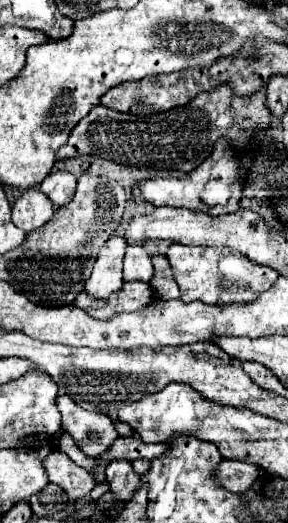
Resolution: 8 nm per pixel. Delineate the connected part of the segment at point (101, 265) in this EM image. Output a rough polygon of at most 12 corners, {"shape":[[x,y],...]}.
{"shape":[[109,239],[95,259],[85,293],[107,299],[123,287],[127,243]]}

